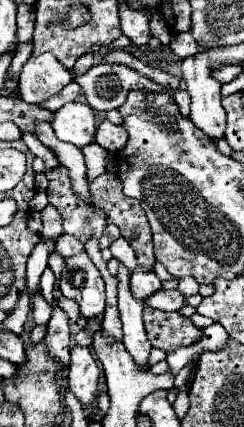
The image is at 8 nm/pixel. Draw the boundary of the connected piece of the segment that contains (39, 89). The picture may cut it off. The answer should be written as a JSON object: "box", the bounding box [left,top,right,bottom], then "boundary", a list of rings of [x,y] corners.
{"box":[19,53,71,103],"boundary":[[[51,53],[29,57],[19,75],[21,99],[27,103],[43,103],[71,83],[71,73]]]}

